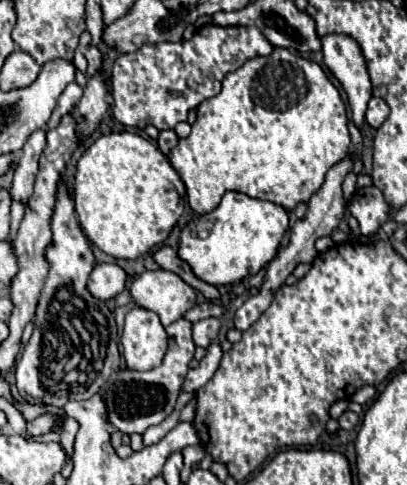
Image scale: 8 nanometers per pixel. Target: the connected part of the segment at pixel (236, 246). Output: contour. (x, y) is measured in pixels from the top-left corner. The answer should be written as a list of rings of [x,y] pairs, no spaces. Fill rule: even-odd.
[[[225,193],[219,207],[189,221],[181,231],[179,257],[189,261],[193,273],[211,285],[237,283],[263,269],[279,249],[289,229],[289,211],[271,201],[253,199],[243,193]]]

